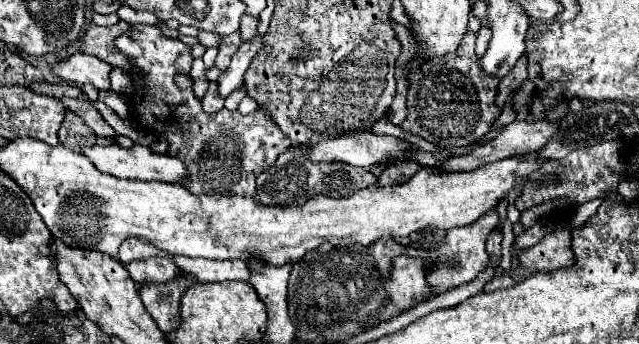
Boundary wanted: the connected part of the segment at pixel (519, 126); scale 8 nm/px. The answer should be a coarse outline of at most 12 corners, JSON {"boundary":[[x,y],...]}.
{"boundary":[[514,121],[490,143],[440,161],[436,173],[476,171],[512,155],[536,153],[558,123]]}

